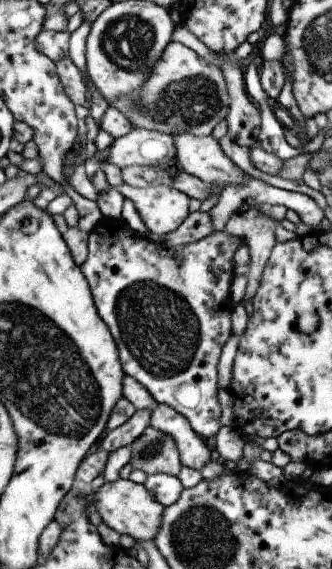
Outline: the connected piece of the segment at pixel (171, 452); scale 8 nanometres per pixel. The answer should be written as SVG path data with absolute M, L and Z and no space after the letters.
M148 425L129 447L131 450L129 463L133 470L138 469L147 475L166 473L175 477L182 470L176 441L160 429Z

